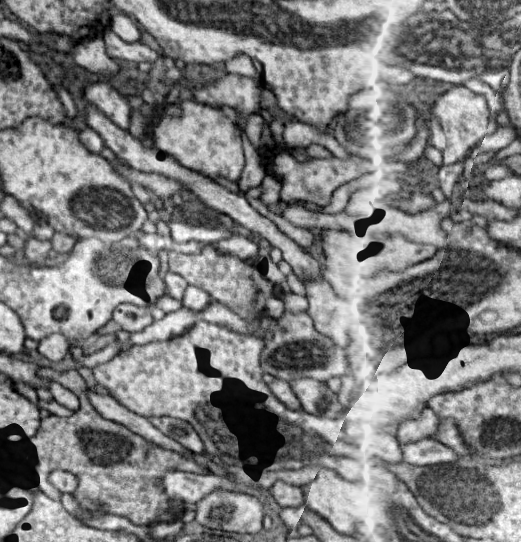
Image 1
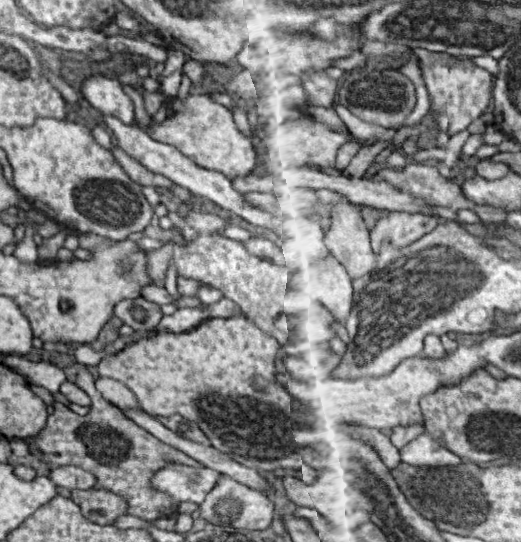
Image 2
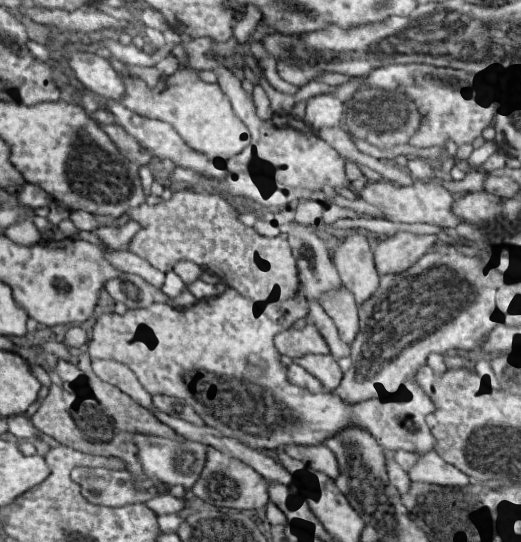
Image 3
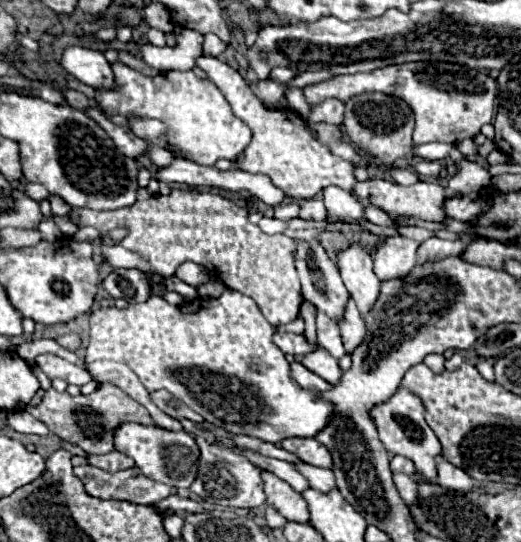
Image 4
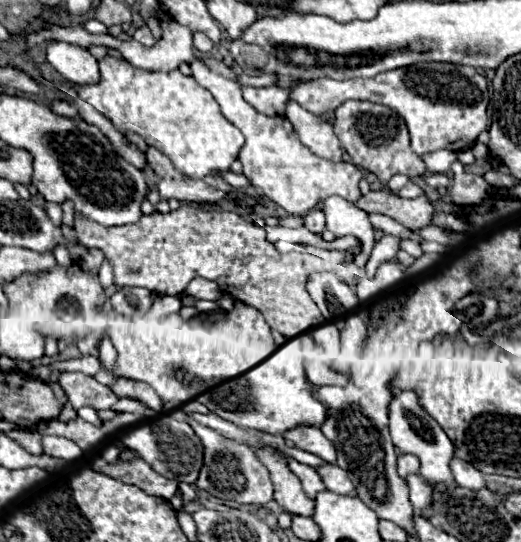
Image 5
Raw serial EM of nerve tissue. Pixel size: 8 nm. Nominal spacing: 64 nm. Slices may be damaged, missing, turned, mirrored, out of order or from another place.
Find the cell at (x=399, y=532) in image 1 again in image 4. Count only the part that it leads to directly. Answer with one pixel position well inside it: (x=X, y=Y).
(x=445, y=304)

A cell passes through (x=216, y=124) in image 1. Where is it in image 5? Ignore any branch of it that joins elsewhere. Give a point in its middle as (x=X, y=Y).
(x=183, y=124)

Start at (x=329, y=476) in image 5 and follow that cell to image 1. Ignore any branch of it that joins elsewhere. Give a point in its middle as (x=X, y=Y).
(x=285, y=495)

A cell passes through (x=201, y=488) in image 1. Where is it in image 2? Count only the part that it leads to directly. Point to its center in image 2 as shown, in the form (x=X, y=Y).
(x=182, y=483)

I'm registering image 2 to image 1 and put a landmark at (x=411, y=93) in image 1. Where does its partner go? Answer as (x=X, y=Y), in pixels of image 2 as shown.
(x=414, y=68)

